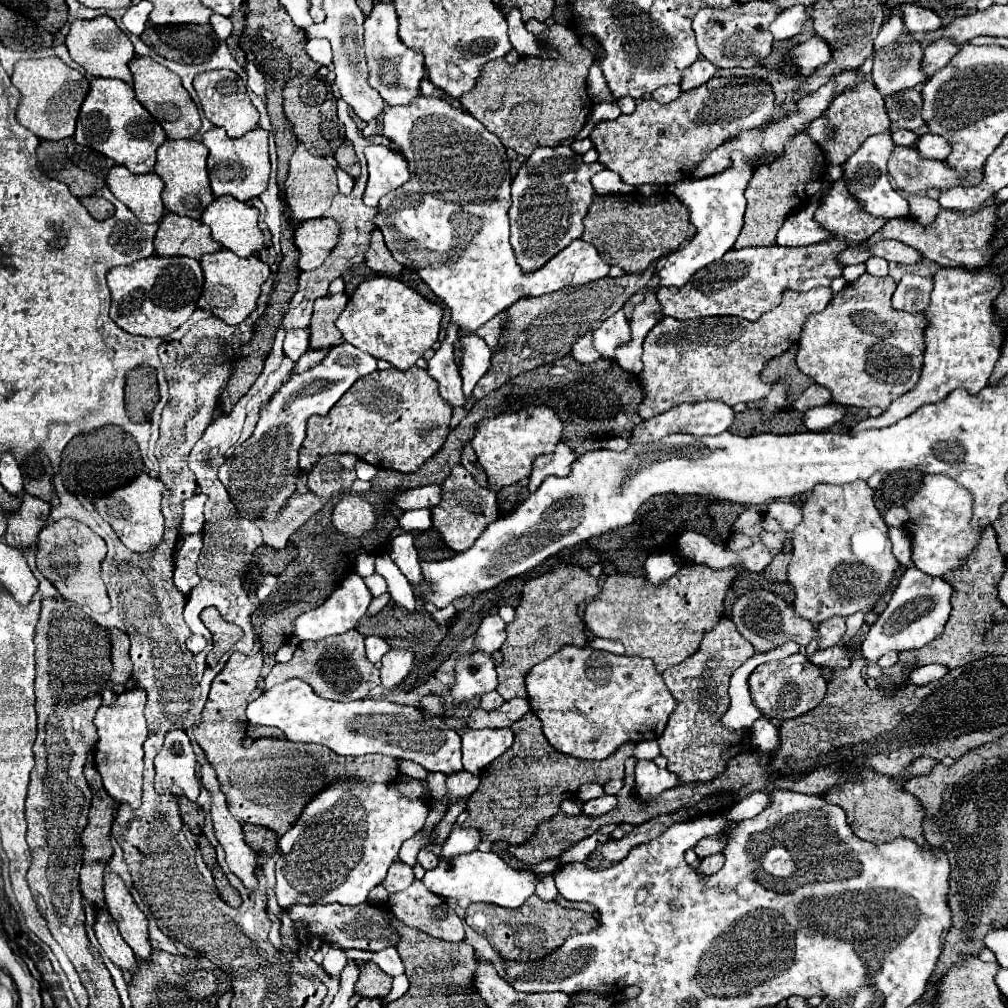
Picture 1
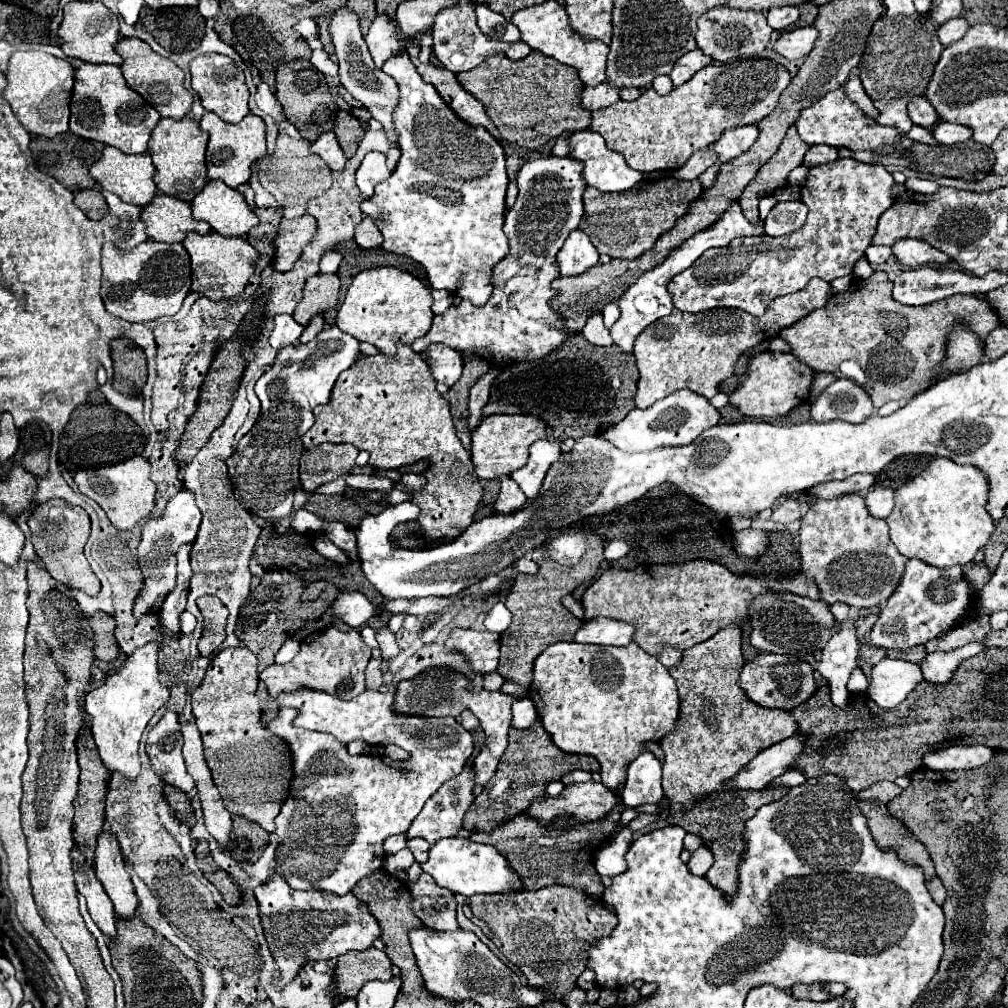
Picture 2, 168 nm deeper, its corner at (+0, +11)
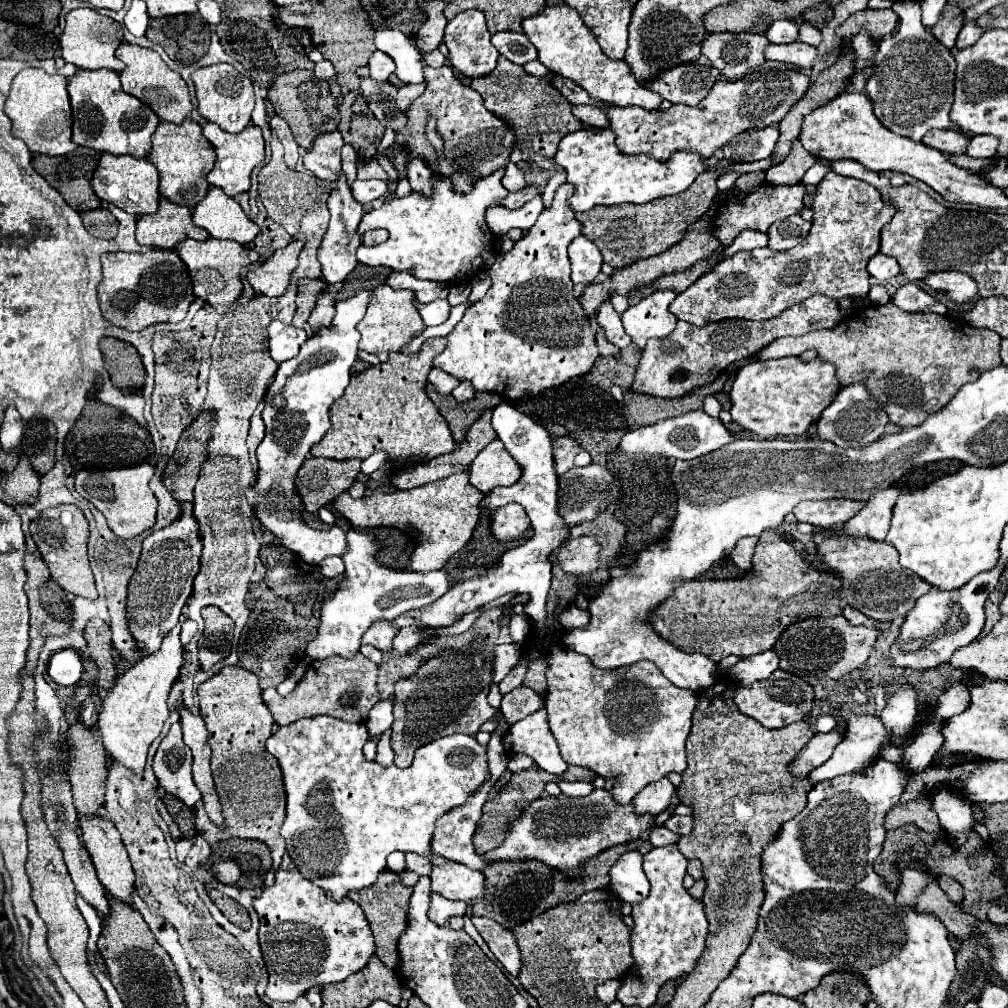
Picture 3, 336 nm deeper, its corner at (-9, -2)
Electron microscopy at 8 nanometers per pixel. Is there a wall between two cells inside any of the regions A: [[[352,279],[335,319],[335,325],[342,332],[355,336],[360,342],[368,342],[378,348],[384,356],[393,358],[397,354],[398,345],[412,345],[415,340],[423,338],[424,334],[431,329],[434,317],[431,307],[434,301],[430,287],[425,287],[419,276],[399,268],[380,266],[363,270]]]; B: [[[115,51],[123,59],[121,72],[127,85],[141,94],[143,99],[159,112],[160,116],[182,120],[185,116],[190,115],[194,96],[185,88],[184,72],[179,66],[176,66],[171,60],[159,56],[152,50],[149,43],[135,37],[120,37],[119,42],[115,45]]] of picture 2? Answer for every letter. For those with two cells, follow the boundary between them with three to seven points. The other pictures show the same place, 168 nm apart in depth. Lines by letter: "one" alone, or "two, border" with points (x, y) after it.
A: one
B: one

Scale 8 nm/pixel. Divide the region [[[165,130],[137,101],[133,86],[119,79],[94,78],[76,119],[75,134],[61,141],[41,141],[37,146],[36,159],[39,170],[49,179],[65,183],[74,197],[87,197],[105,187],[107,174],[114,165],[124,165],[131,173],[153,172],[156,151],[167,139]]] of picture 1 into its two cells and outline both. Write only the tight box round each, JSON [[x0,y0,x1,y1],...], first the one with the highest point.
[[72,78,168,174],[36,137,116,199]]

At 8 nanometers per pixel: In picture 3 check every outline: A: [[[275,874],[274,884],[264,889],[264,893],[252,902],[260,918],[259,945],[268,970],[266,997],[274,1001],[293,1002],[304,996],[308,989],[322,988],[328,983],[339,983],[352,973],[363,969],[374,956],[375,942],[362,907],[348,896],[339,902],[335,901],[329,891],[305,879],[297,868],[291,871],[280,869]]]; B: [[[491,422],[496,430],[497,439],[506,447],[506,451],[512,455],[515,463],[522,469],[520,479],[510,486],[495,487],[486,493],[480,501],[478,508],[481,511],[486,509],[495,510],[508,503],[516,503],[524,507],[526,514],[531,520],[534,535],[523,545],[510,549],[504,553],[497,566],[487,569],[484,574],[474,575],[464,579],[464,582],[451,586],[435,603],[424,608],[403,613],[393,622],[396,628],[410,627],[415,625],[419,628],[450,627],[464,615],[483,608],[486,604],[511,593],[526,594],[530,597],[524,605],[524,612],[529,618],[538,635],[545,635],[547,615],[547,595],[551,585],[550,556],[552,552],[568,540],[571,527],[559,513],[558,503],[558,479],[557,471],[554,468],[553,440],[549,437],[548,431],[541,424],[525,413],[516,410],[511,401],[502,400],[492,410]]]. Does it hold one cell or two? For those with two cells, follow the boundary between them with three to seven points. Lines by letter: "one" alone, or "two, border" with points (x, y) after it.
A: one
B: one

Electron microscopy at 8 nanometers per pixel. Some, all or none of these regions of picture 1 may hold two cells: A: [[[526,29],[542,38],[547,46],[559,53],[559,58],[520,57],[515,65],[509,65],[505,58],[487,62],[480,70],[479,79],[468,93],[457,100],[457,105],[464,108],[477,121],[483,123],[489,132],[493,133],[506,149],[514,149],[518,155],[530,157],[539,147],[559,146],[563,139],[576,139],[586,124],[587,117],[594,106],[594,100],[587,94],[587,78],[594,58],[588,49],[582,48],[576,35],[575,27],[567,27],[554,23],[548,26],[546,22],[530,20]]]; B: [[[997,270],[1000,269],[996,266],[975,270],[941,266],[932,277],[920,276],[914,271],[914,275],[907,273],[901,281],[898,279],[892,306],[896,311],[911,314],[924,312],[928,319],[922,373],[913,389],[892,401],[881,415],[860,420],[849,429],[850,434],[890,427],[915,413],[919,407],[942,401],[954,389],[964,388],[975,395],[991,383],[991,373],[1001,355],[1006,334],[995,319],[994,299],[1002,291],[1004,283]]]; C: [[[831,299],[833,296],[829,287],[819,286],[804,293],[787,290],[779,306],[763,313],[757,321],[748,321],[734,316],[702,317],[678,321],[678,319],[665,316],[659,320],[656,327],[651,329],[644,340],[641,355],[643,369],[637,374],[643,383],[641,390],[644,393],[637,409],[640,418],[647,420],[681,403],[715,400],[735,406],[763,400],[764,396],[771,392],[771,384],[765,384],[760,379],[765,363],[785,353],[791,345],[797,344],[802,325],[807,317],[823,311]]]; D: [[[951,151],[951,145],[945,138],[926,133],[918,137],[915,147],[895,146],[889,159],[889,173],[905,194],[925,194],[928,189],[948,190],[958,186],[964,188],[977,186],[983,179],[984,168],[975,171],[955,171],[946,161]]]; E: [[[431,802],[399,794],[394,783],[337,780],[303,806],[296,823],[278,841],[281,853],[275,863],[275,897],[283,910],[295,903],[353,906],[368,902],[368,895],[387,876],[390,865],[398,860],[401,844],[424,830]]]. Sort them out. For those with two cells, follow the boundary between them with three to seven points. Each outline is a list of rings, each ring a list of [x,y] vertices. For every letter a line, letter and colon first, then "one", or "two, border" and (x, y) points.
A: one
B: two, border (932, 276), (933, 288), (930, 292), (930, 301), (924, 312)
C: one
D: two, border (915, 147), (922, 156), (945, 160)
E: one

